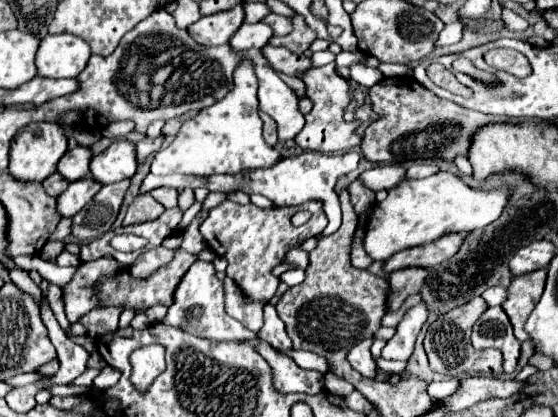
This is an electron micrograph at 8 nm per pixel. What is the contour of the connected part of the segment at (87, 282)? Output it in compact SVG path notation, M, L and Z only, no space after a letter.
M98 258L94 262L82 262L78 270L74 272L72 280L62 288L64 298L64 312L66 318L74 324L78 322L88 310L98 306L98 294L96 284L104 278L112 278L126 270L120 262L114 258Z

